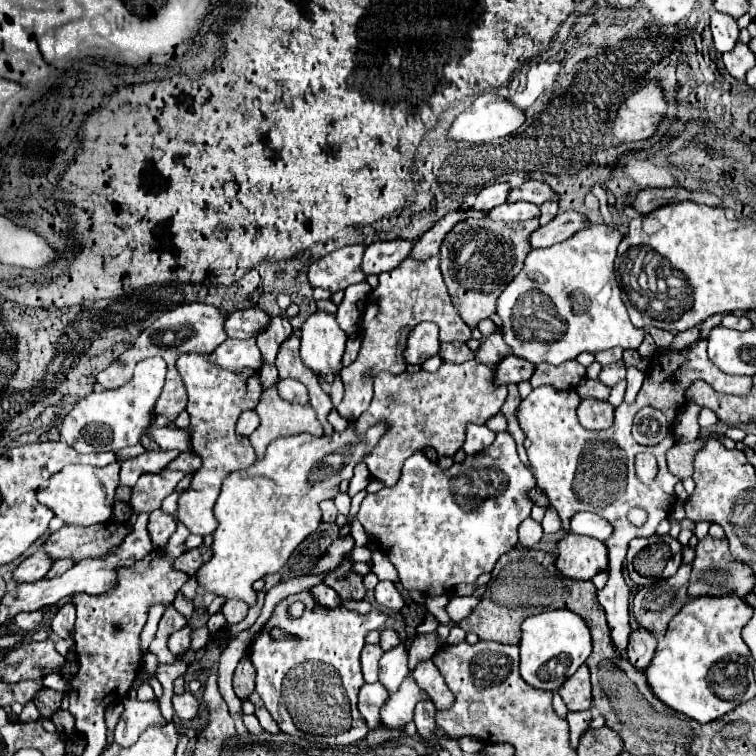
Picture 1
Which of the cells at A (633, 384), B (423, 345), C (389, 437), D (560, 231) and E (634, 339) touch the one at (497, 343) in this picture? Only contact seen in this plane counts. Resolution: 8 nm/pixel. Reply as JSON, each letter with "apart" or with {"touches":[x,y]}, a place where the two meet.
{"A":"apart","B":"apart","C":{"touches":[483,362]},"D":"apart","E":{"touches":[505,341]}}

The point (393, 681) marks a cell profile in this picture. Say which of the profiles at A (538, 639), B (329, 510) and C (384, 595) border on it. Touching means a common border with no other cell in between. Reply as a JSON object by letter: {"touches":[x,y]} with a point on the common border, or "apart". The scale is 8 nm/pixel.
{"A":"apart","B":"apart","C":"apart"}

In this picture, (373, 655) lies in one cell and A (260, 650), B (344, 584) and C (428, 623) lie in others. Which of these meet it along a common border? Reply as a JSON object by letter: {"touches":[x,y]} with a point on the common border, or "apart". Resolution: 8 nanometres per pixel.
{"A":{"touches":[360,664]},"B":"apart","C":"apart"}

